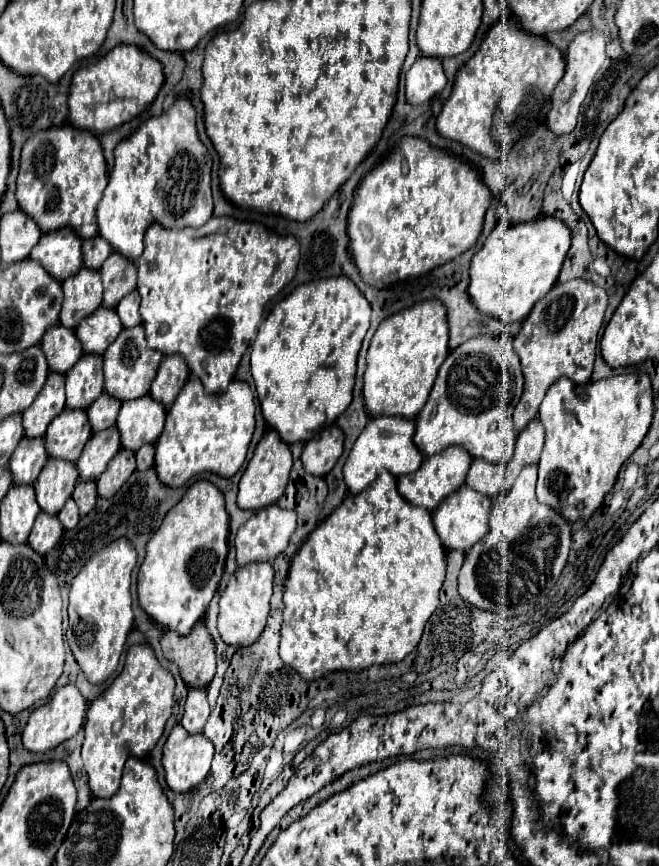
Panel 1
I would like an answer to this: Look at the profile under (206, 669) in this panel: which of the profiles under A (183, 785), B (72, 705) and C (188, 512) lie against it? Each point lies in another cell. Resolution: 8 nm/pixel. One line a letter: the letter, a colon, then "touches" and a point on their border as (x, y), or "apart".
A: apart
B: apart
C: touches (180, 633)

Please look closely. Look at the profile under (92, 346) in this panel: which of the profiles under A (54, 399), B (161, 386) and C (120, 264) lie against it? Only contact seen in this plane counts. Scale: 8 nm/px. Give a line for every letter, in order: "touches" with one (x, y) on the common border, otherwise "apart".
A: apart
B: apart
C: touches (108, 307)

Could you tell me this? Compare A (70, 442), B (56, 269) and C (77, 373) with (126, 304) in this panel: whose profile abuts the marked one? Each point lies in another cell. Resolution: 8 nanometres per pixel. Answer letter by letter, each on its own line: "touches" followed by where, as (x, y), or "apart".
A: apart
B: apart
C: apart

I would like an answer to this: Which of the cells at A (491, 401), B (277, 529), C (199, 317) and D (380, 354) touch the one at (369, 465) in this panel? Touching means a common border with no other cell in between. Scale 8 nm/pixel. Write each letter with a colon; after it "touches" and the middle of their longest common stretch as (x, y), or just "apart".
A: touches (414, 443)
B: apart
C: apart
D: touches (394, 416)

